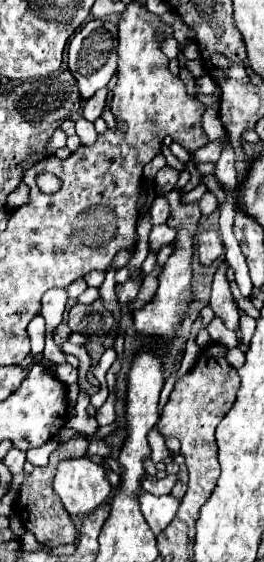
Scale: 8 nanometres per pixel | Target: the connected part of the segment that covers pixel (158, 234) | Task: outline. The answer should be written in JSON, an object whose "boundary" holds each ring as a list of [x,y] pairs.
{"boundary":[[[162,223],[162,225],[156,225],[150,233],[150,249],[158,251],[162,245],[166,243],[172,243],[176,237],[176,229],[172,229],[168,223]]]}

